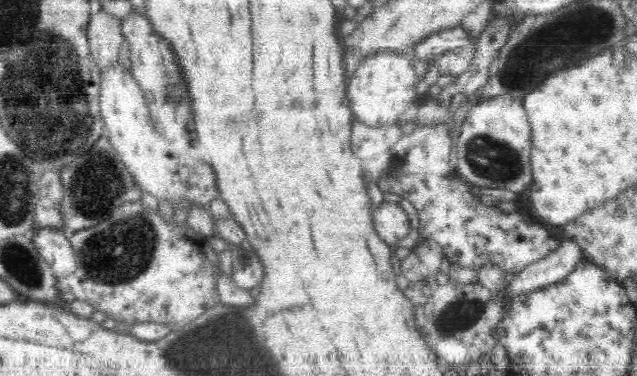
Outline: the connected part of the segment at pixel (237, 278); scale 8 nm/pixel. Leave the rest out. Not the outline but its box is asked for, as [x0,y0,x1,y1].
[230,240,264,291]

